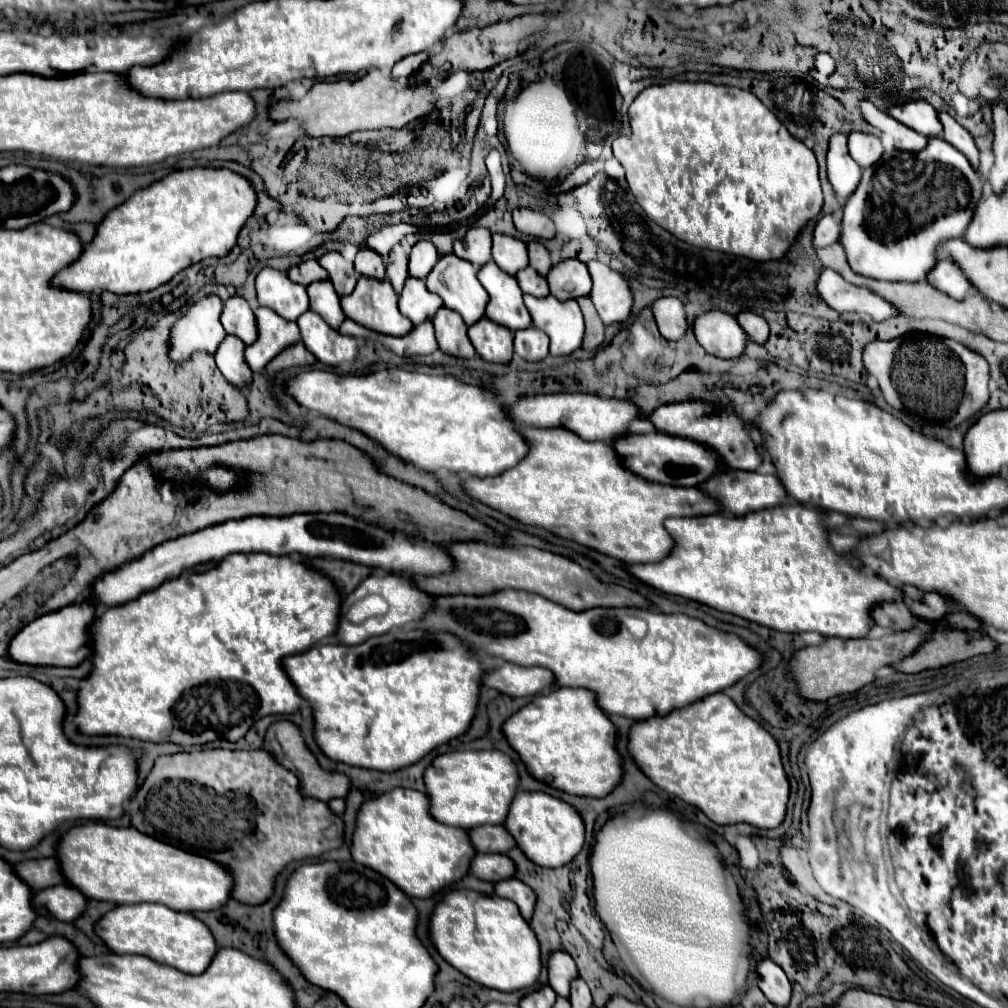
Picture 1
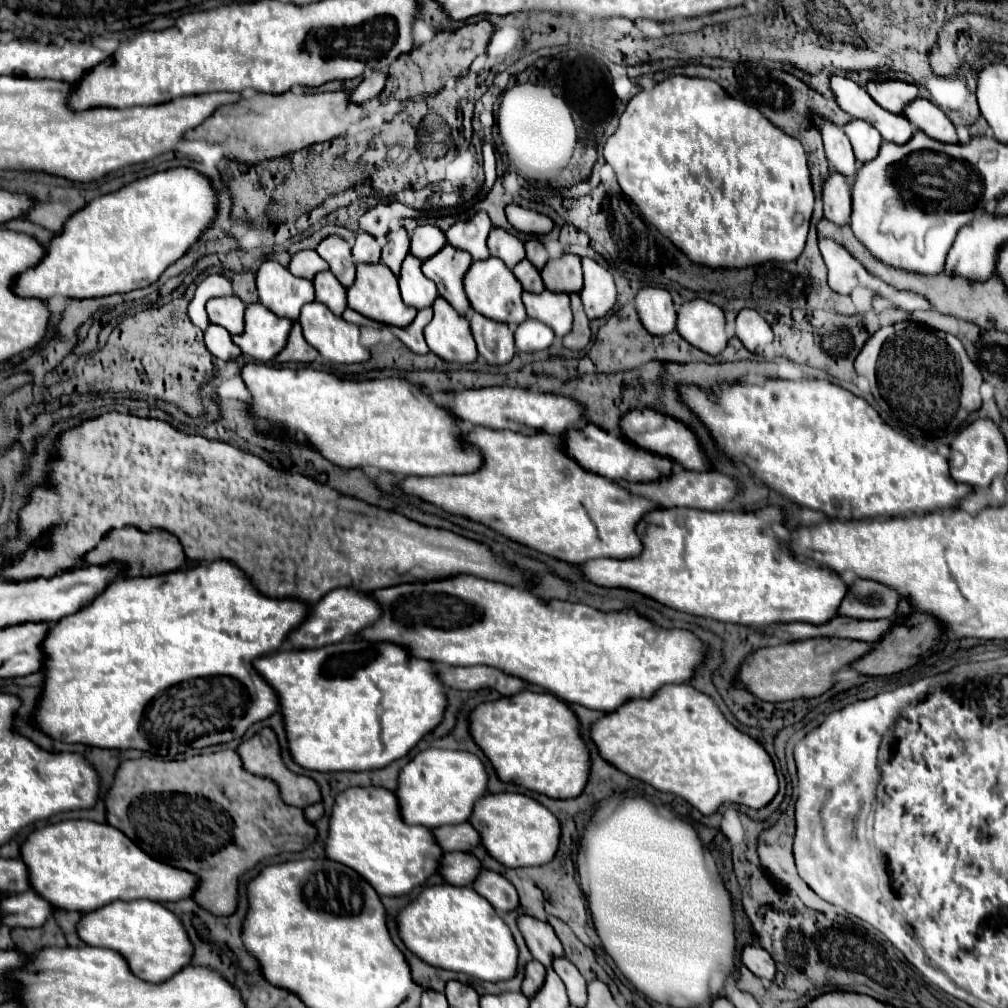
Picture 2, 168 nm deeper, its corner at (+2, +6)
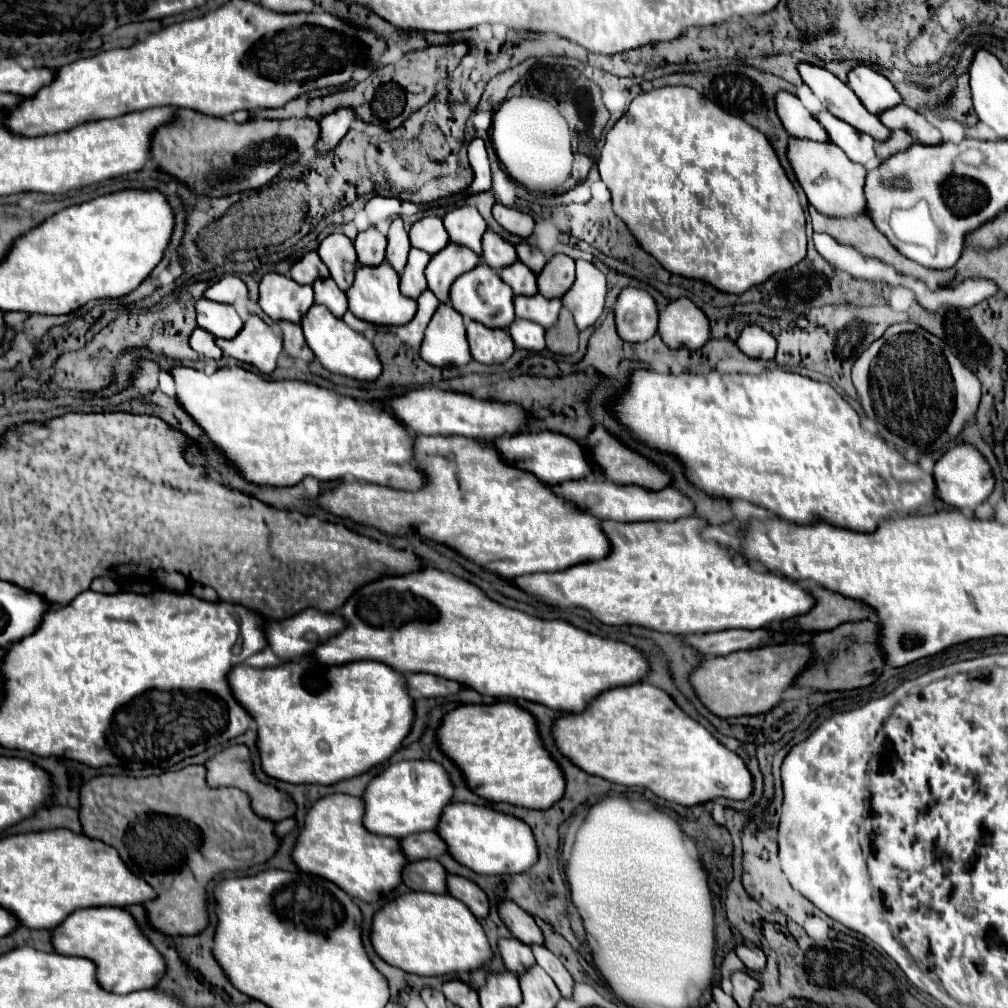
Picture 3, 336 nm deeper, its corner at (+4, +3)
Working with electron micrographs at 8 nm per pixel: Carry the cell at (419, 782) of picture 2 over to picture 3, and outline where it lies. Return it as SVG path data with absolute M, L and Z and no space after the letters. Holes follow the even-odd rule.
M430 759L400 761L390 765L386 771L382 771L378 777L370 781L364 793L364 801L366 801L364 825L368 827L368 831L404 839L412 833L438 829L446 805L454 801L454 785L450 781L448 771L436 761Z

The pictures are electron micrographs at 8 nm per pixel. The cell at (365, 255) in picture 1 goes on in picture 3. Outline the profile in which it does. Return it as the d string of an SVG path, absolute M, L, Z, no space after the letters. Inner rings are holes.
M376 227L358 233L354 245L356 245L356 255L360 265L378 265L384 261L386 237Z

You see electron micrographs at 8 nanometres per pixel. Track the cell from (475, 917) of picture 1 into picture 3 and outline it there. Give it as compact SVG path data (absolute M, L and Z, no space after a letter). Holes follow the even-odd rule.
M422 891L400 895L374 915L372 945L384 961L416 975L470 973L494 957L484 927L464 903L452 895Z

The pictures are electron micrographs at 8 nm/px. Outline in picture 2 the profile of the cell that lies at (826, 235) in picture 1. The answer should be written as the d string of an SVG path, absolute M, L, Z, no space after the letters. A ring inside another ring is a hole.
M830 172L822 184L822 202L824 216L838 226L850 222L852 212L852 182L836 172Z

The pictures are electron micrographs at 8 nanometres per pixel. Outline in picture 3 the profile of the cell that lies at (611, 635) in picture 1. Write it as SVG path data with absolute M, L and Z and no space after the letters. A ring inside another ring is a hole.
M438 569L384 577L364 585L352 595L352 599L348 599L346 607L340 609L340 615L344 615L352 627L344 631L344 635L336 635L336 639L328 639L328 643L322 643L316 647L316 651L312 651L318 663L330 665L374 659L394 667L400 673L432 673L464 683L484 695L528 699L566 713L580 713L588 709L598 695L614 687L640 683L650 673L650 661L638 647L588 633L564 619L542 621L540 617L524 611L504 607L502 603L490 599L474 583Z

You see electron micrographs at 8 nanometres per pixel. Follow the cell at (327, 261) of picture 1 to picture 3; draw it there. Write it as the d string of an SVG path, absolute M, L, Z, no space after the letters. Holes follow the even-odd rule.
M340 233L328 235L318 247L318 255L326 263L330 277L336 281L336 285L342 291L346 291L352 285L354 273L358 267L358 259L356 259L352 241Z

